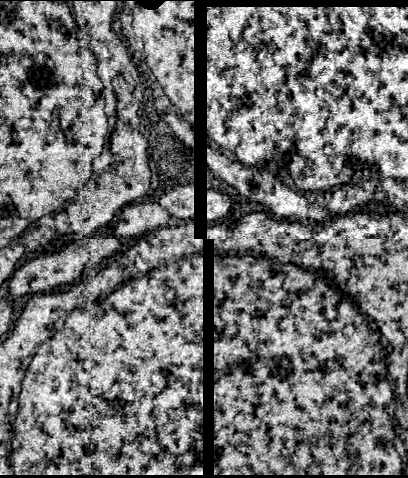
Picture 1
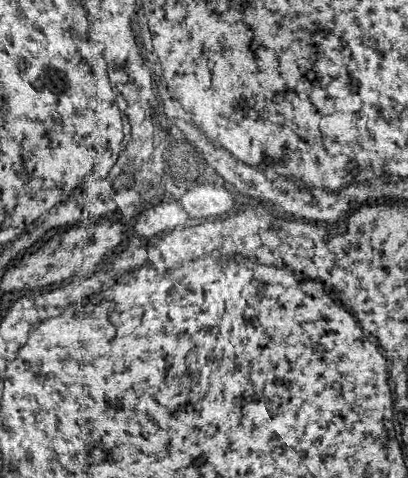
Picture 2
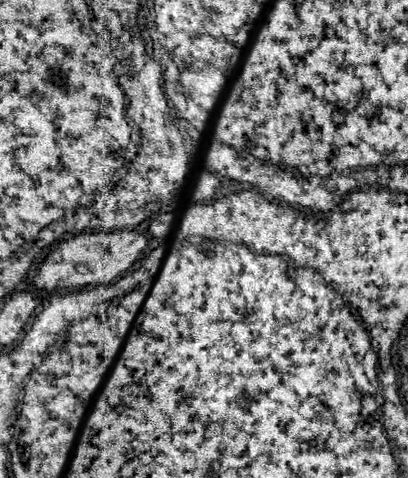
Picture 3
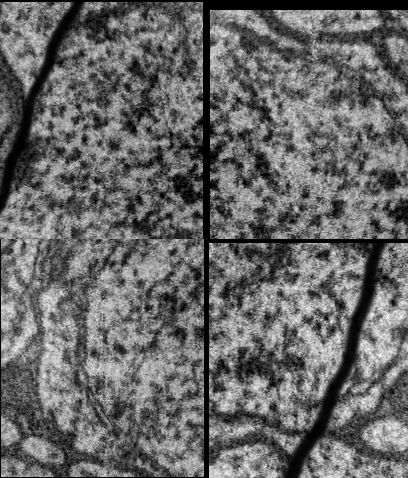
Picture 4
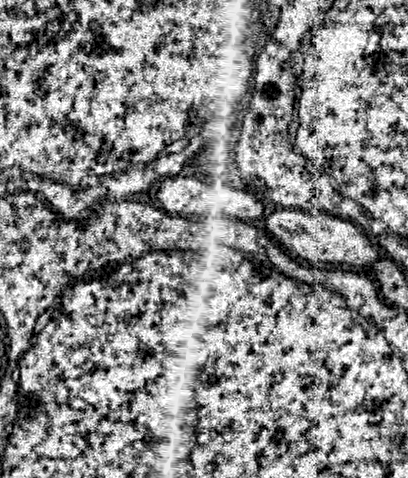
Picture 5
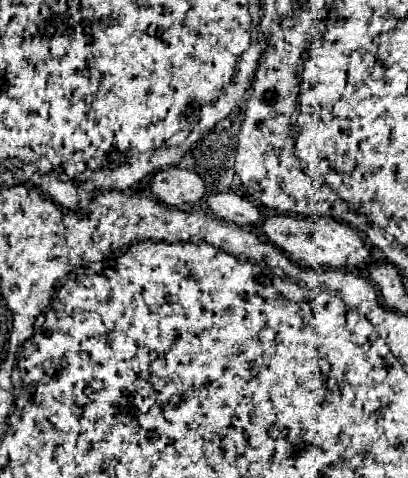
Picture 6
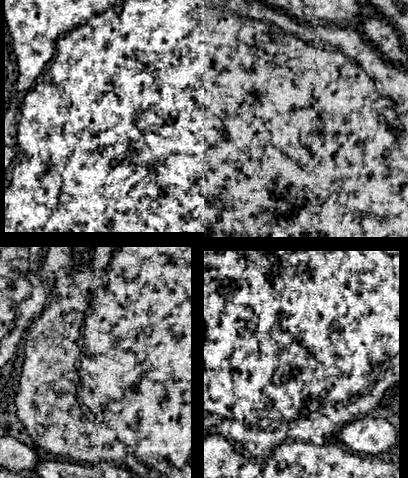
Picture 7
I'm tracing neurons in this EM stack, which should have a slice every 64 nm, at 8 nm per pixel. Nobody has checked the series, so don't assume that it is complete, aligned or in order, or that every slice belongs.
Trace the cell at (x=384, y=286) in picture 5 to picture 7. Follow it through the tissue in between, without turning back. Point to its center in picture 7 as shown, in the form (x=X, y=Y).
(x=382, y=32)

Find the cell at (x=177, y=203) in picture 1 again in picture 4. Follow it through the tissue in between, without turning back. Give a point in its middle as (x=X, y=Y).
(x=386, y=436)

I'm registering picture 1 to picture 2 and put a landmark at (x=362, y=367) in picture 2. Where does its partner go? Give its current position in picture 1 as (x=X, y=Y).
(x=363, y=354)

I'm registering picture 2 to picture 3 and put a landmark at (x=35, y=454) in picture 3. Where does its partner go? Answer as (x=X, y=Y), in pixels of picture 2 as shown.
(x=16, y=432)

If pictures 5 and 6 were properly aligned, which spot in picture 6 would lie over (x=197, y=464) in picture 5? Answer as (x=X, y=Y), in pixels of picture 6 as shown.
(x=197, y=470)

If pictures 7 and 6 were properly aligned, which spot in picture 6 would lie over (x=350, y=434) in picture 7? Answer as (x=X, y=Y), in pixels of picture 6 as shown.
(x=156, y=183)

